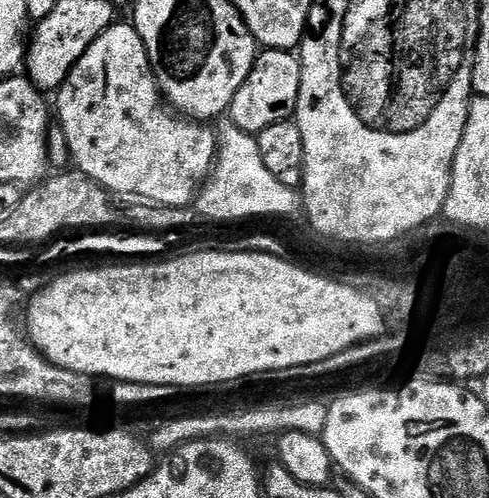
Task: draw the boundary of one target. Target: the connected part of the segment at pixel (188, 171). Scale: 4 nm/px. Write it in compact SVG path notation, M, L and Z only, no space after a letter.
M113 23L110 25L109 28L105 30L103 34L100 35L97 40L94 41L91 46L89 46L86 51L81 55L81 59L77 64L75 64L71 70L69 71L69 75L64 79L62 85L59 86L57 90L57 96L59 98L56 99L55 105L53 101L53 109L59 112L59 121L57 121L58 128L62 129L63 134L65 135L65 139L67 140L67 151L70 157L70 160L73 162L75 161L74 168L78 170L78 172L84 173L86 177L89 178L91 181L95 181L100 185L103 189L109 190L109 192L118 195L120 198L123 199L146 199L151 202L152 205L168 205L169 207L177 207L178 209L182 209L184 207L190 206L192 202L196 200L197 194L201 188L201 186L208 180L209 174L215 164L215 155L219 151L219 138L217 136L216 130L212 128L210 124L207 123L196 123L190 119L184 119L180 114L172 111L167 102L163 99L163 94L159 91L159 85L155 81L155 72L151 69L151 64L149 63L149 55L145 51L145 43L141 39L141 35L139 32L136 31L134 24L127 23L127 25L119 25L120 23Z

